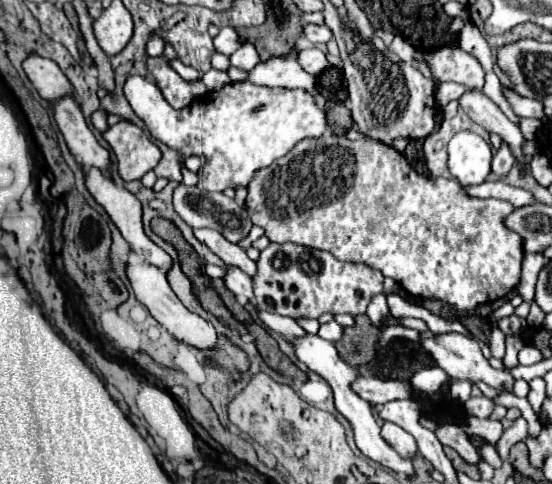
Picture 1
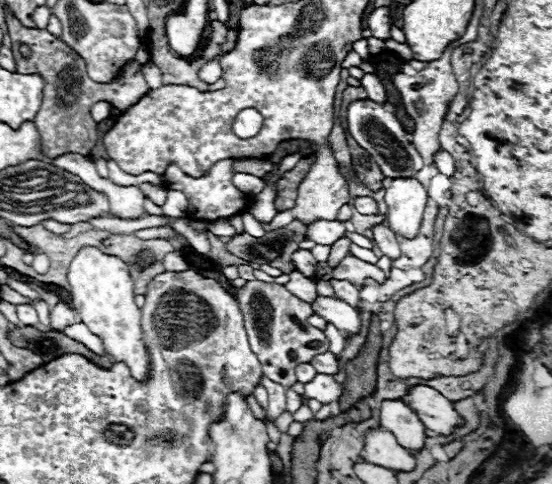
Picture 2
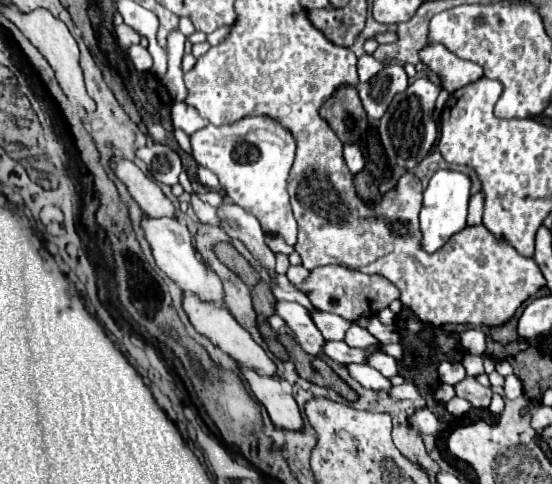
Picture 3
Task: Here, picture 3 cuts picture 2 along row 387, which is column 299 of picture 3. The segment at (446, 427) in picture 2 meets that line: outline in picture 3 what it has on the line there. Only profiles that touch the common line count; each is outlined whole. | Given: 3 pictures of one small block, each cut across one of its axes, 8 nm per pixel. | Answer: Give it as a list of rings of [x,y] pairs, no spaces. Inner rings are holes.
[[[242,364],[238,368],[242,378],[248,382],[252,394],[268,410],[268,416],[276,428],[288,428],[288,430],[302,428],[302,416],[290,392],[290,386],[272,376],[260,376],[258,372]]]

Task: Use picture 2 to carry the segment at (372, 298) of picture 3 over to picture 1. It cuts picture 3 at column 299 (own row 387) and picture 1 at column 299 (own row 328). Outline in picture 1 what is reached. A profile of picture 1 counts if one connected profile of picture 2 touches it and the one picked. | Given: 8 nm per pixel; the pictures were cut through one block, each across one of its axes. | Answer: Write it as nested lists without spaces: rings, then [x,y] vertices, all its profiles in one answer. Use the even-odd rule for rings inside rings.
[[[286,242],[286,244],[270,244],[266,250],[262,250],[260,260],[258,260],[258,274],[254,280],[254,296],[256,296],[256,306],[260,310],[280,314],[280,316],[290,316],[290,318],[318,320],[326,312],[332,312],[332,314],[348,312],[352,316],[358,316],[366,312],[372,296],[382,292],[382,282],[384,282],[384,276],[366,264],[340,262],[330,252],[312,250],[312,248]]]

